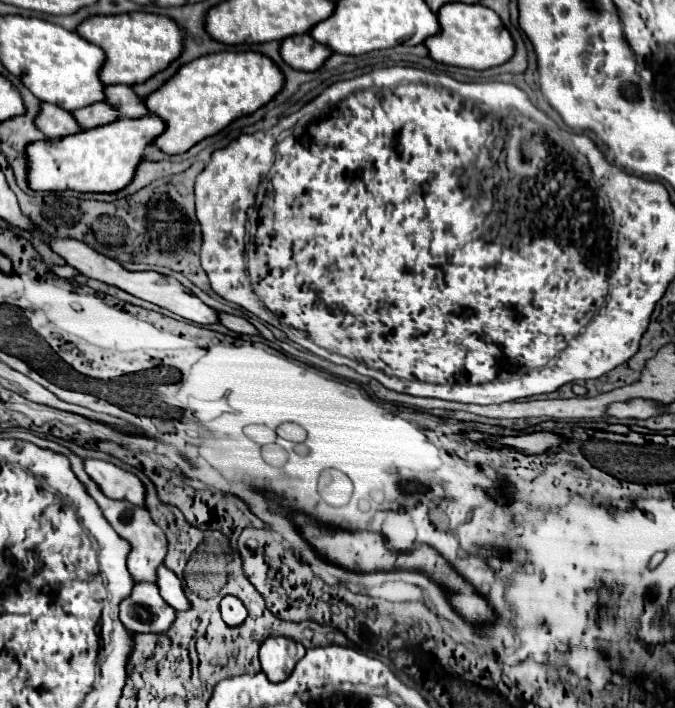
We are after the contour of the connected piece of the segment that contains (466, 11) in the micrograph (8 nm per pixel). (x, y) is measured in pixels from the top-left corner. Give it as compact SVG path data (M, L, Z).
M462 2L444 4L438 10L438 22L440 32L424 40L424 46L428 48L428 54L434 62L472 70L486 70L504 64L514 54L514 40L510 32L504 28L500 16L482 4L462 4Z

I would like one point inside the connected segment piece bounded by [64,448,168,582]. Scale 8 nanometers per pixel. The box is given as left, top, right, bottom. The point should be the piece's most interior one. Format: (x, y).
(149, 545)

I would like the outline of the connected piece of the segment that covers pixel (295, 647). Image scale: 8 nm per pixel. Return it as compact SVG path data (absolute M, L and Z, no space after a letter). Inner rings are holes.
M270 636L264 640L260 648L262 672L266 672L266 676L272 682L282 682L290 676L296 662L304 654L306 654L306 648L300 642L284 636Z

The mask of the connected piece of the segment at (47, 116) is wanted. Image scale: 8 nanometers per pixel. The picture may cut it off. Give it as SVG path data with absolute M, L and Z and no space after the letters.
M48 102L40 104L34 124L46 138L60 138L60 136L80 130L80 126L76 126L76 120L72 120L70 112L58 108L54 104L48 104Z

